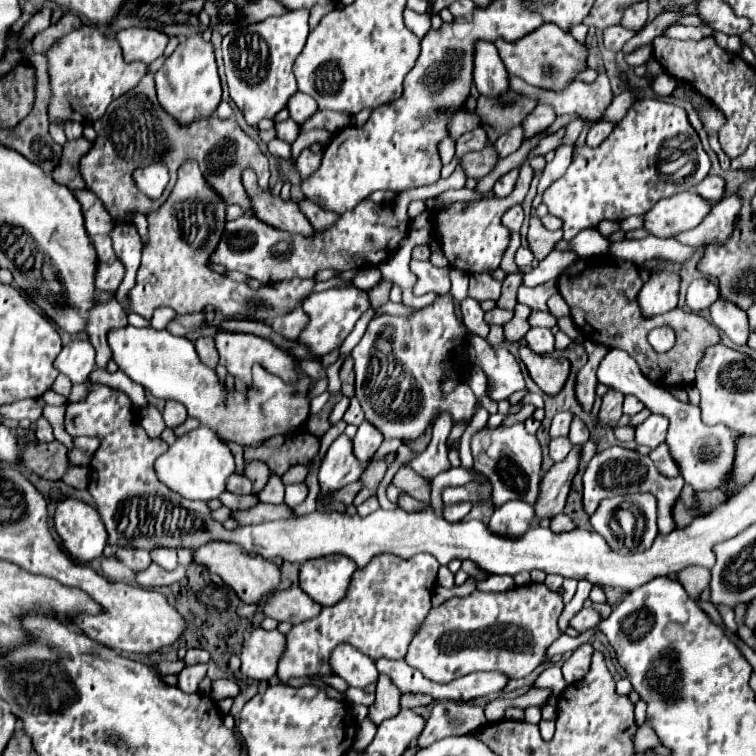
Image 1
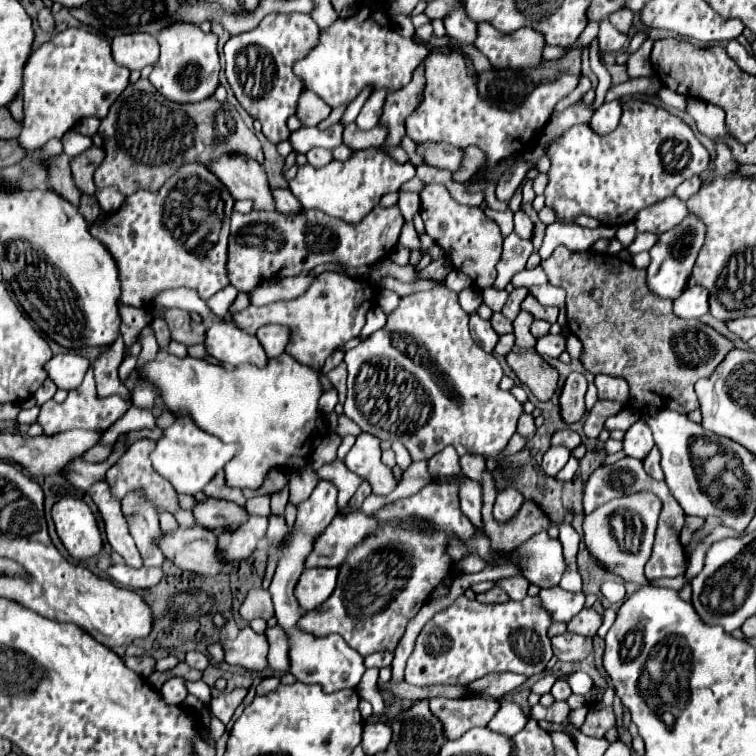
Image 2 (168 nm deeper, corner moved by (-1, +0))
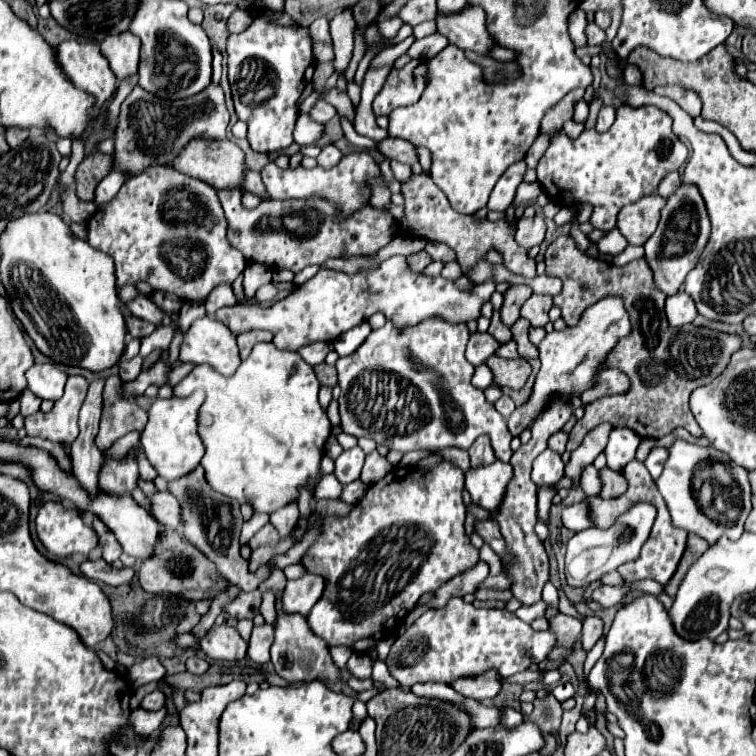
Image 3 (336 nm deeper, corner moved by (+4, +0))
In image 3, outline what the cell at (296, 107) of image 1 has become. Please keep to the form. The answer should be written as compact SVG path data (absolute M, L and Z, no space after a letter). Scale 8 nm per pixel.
M319 101L313 109L311 109L311 119L317 121L317 123L327 123L329 119L333 119L337 115L335 107L331 107L329 103L325 101Z

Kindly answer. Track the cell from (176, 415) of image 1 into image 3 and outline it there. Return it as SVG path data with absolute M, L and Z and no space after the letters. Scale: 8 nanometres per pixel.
M111 375L103 387L103 415L101 429L95 439L101 451L109 449L119 437L129 431L143 431L147 423L147 413L135 403L135 399L125 399L121 393L119 375Z

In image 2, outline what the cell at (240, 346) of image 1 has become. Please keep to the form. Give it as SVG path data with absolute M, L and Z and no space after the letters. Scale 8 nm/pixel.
M212 323L206 331L204 347L210 357L230 365L252 363L264 367L264 363L268 363L268 355L264 355L260 341L246 331L240 331L234 323Z

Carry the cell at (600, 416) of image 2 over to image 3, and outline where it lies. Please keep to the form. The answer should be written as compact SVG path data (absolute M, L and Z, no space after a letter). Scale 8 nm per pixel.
M571 235L557 237L547 247L545 265L551 251L553 273L547 275L555 275L563 281L563 289L557 297L553 297L553 303L561 309L563 319L569 327L577 325L581 313L605 295L621 295L625 299L625 309L629 311L633 325L631 335L621 339L605 361L605 367L615 367L631 379L631 389L625 395L601 397L595 403L585 405L583 419L575 423L573 435L569 433L567 451L575 451L581 445L583 437L601 423L609 423L613 427L629 427L641 439L659 439L669 435L677 427L687 429L695 437L703 437L699 425L695 423L695 417L691 415L689 395L695 387L711 383L725 371L731 353L741 349L741 335L719 333L695 325L689 325L689 331L685 331L683 327L669 329L667 317L663 313L663 301L667 295L663 295L663 291L657 291L653 271L651 267L647 267L645 259L635 259L623 267L617 267L579 251Z

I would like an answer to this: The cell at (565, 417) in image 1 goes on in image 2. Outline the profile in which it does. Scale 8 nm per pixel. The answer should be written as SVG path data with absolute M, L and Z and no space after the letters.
M560 429L560 431L554 431L552 433L550 443L552 445L564 445L568 449L574 449L580 443L580 435L574 429Z

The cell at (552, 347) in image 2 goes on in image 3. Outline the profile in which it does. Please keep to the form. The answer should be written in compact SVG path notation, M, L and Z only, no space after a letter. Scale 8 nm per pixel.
M619 295L603 297L595 305L587 307L575 327L565 327L561 331L549 333L539 345L541 369L535 375L535 385L533 385L531 397L521 409L517 409L509 415L509 419L507 419L509 433L513 437L519 437L525 429L529 429L533 425L533 421L541 415L541 411L547 409L547 405L551 403L553 397L561 397L563 401L571 403L573 395L581 397L583 391L595 387L597 375L599 375L607 355L617 345L617 341L627 337L629 333L631 333L631 321L625 311L623 297L619 297Z

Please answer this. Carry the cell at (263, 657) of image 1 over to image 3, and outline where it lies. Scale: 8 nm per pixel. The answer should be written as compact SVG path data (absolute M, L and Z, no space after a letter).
M213 625L199 643L201 651L211 659L241 661L247 655L247 643L241 639L235 627Z

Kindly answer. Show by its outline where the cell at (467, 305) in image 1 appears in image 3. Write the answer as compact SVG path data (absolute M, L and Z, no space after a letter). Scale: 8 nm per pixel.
M473 333L467 345L467 361L473 365L481 365L499 349L499 345L501 343L495 341L489 333Z

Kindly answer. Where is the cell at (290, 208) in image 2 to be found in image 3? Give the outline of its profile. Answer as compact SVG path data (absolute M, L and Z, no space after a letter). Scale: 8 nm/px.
M245 171L245 175L243 175L243 189L245 191L251 191L251 193L255 193L255 195L261 195L263 199L267 199L267 195L265 195L265 189L263 189L263 183L261 183L261 175L257 173L257 171Z

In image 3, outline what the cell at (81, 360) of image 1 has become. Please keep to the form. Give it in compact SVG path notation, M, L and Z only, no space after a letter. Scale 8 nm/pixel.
M41 363L41 365L33 365L27 371L27 387L39 397L39 399L49 399L49 401L57 401L63 395L65 389L65 381L67 375L63 371L59 371L55 365L51 363Z

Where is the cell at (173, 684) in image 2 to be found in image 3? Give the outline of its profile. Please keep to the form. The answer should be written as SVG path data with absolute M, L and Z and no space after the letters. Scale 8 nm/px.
M153 691L153 693L149 693L149 695L143 697L141 707L143 707L145 711L157 711L157 709L163 707L163 703L165 703L165 695L163 695L161 691Z

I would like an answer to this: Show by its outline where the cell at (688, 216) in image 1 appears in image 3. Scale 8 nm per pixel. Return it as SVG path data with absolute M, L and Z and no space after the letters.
M649 195L619 211L617 229L629 245L643 245L655 233L663 203L663 197Z

